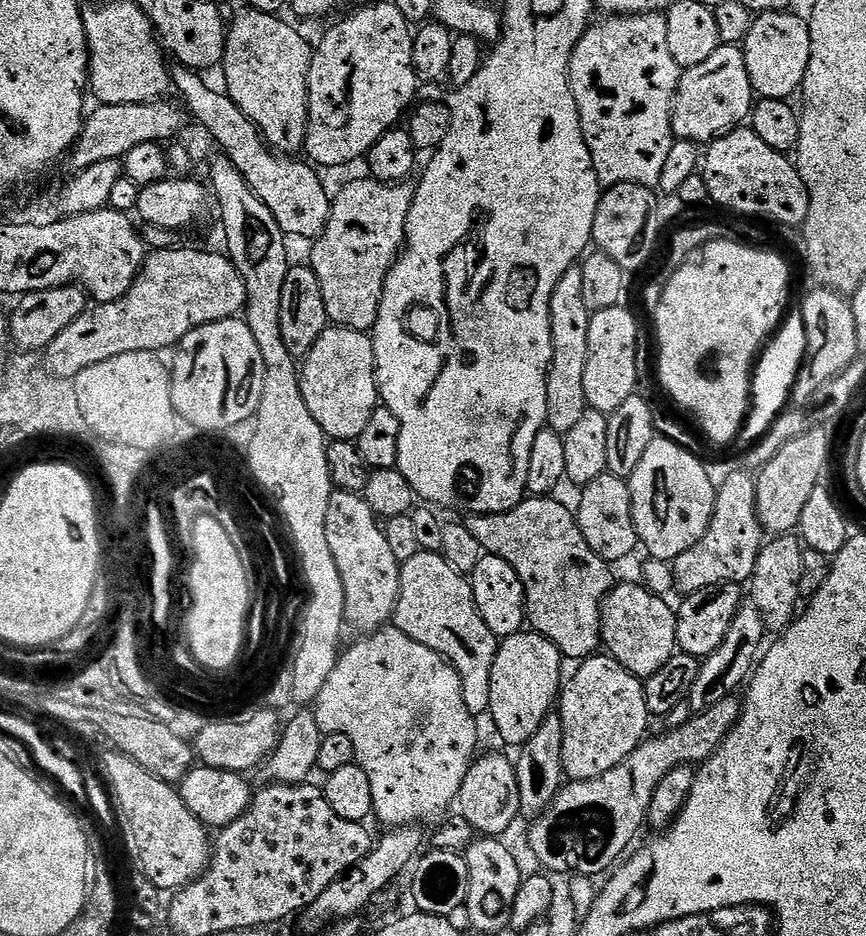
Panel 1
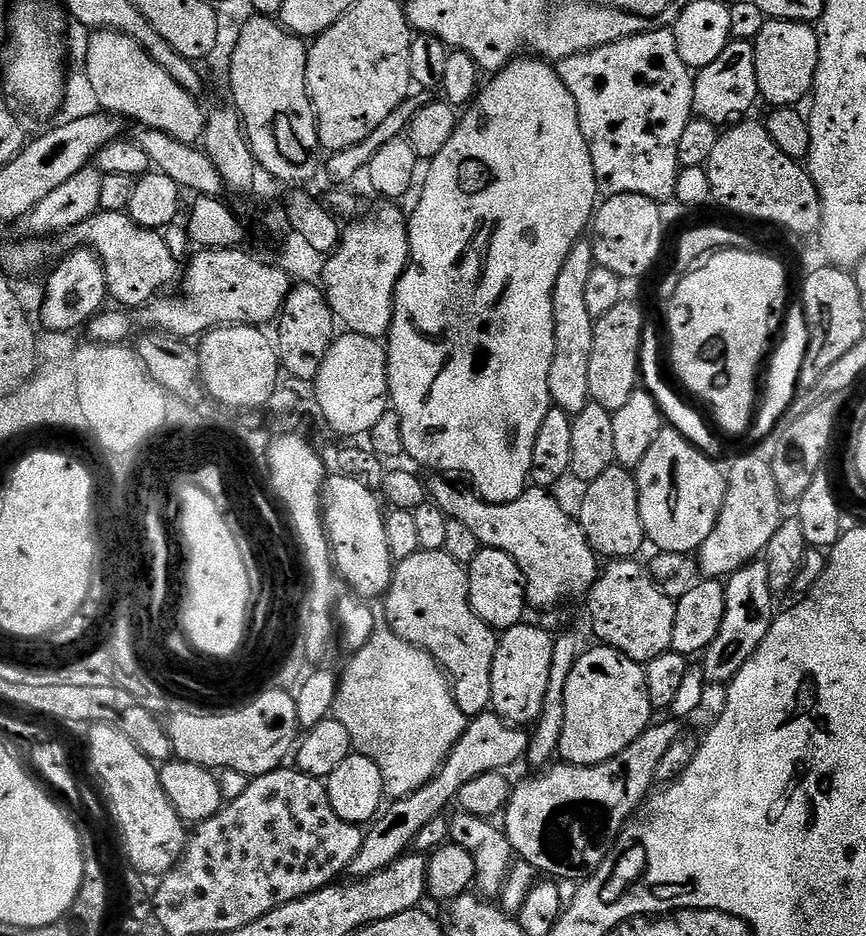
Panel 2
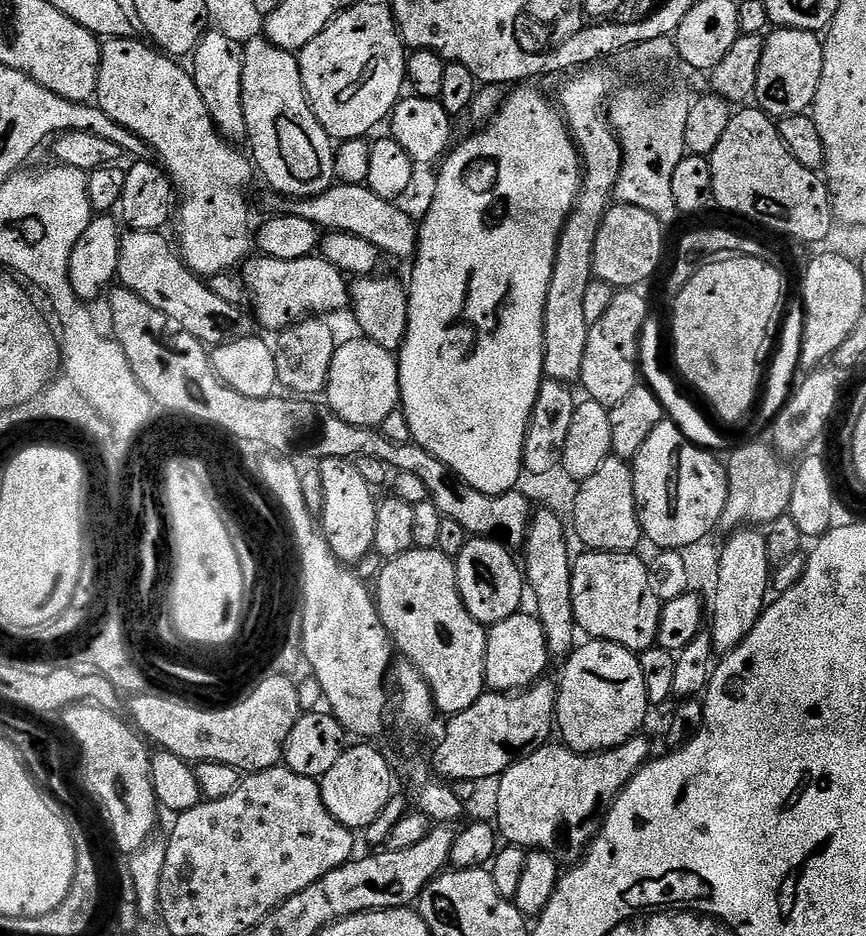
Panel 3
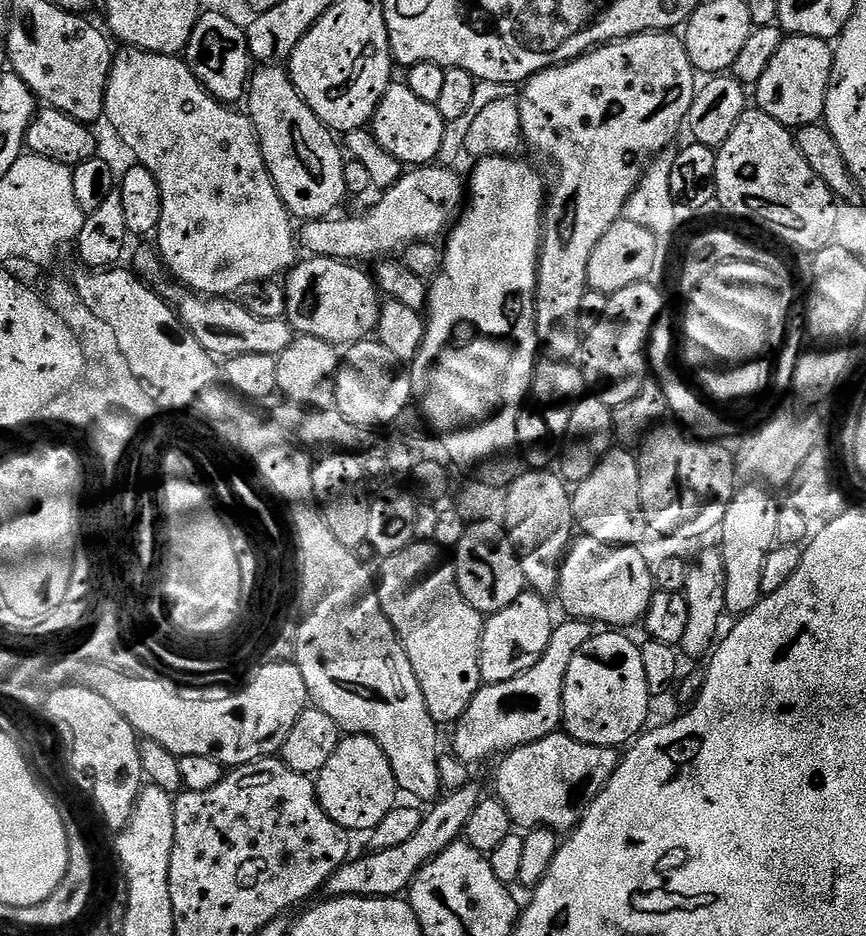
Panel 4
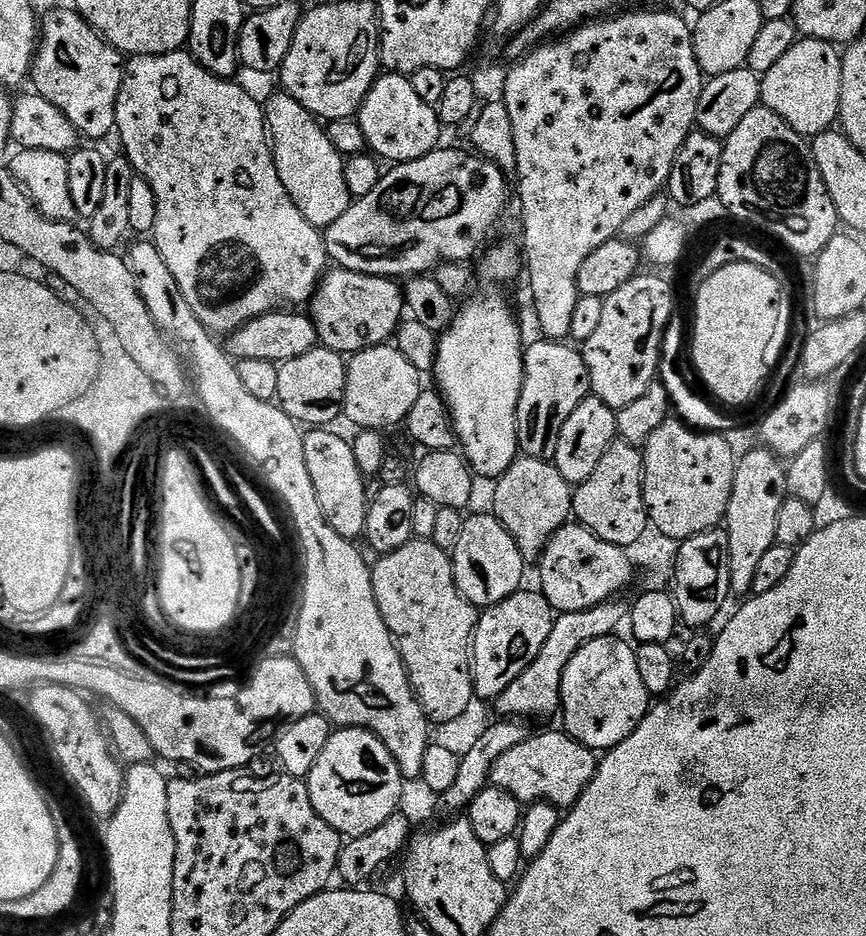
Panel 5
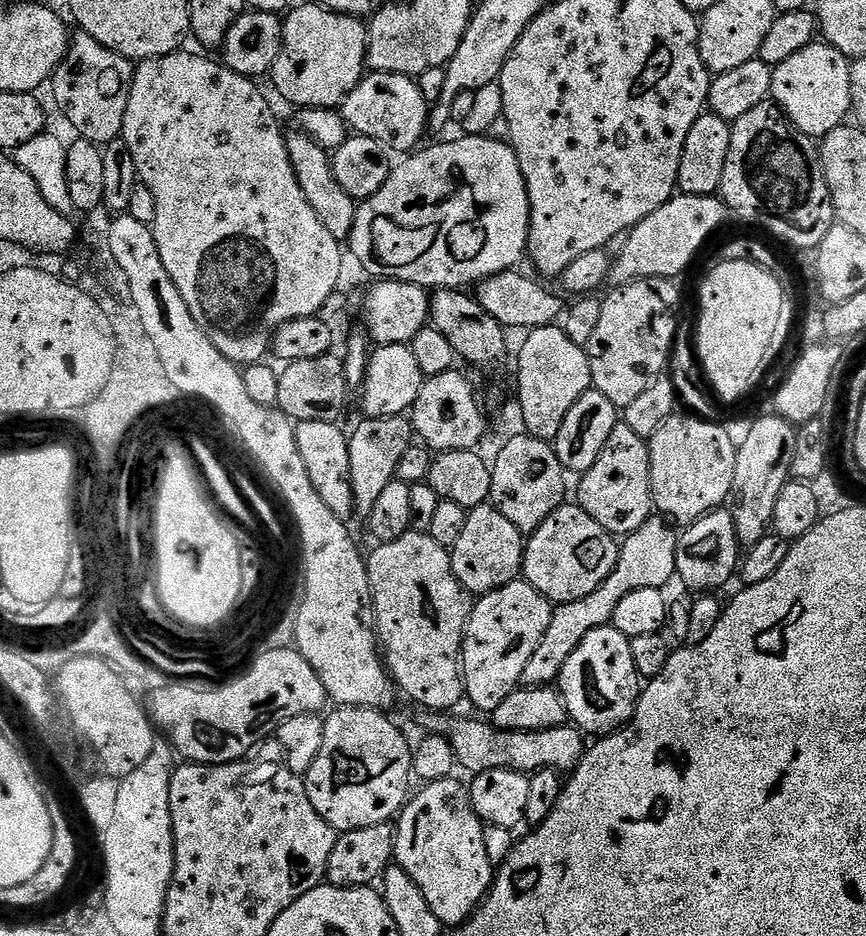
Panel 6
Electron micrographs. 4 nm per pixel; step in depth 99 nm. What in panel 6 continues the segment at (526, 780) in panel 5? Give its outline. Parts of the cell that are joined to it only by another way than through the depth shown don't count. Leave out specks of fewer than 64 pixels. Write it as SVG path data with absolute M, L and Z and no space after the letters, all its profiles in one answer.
M424 714L424 717L421 718L420 724L427 730L429 733L445 736L446 739L450 742L450 746L454 751L456 751L456 763L461 769L465 768L468 771L468 774L475 774L477 772L485 772L486 770L494 770L495 768L512 768L515 772L522 772L525 774L531 774L533 772L541 772L543 768L555 768L557 772L561 774L568 774L575 769L576 765L579 764L580 759L584 757L586 751L586 740L582 735L579 728L575 726L561 726L558 728L551 728L550 730L534 730L533 732L503 732L500 728L495 728L491 722L484 718L476 718L480 720L451 720L451 715L448 714Z

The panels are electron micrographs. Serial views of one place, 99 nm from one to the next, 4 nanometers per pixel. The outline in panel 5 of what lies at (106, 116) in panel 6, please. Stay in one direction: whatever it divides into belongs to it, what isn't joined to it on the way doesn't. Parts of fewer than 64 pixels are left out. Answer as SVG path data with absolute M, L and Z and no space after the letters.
M72 6L54 9L45 20L43 17L39 30L40 38L30 73L31 87L39 96L46 98L46 102L54 102L54 106L58 106L58 110L74 122L85 141L100 142L96 140L113 135L116 132L116 103L124 81L125 53L103 40Z

